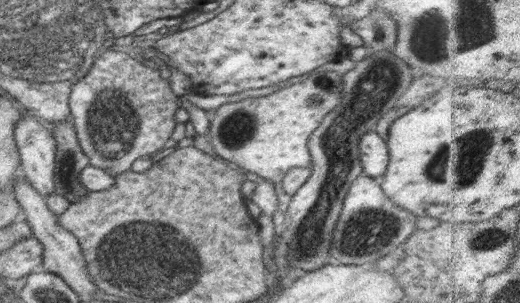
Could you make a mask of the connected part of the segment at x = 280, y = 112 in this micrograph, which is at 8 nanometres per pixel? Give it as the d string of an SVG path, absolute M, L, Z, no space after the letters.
M340 71L316 72L303 82L266 96L225 102L211 113L207 138L221 158L236 163L250 177L260 176L278 183L293 167L310 167L308 137L322 117L341 102L342 80Z

